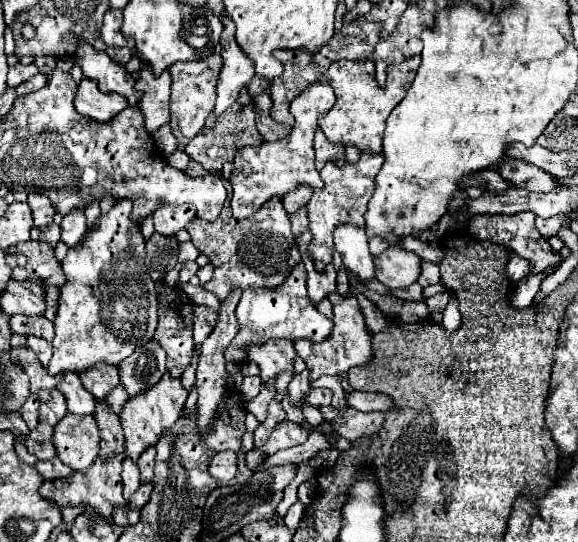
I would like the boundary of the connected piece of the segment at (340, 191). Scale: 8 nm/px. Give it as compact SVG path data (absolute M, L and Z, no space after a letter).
M360 152L360 160L356 164L346 162L344 166L336 166L334 162L328 162L320 170L320 176L324 180L324 188L316 188L312 200L308 202L308 218L310 218L310 232L312 232L310 256L312 256L318 270L322 270L326 264L332 262L332 252L334 252L332 230L340 222L364 224L366 204L368 204L368 198L374 194L374 178L380 172L382 162L384 162L382 154Z

